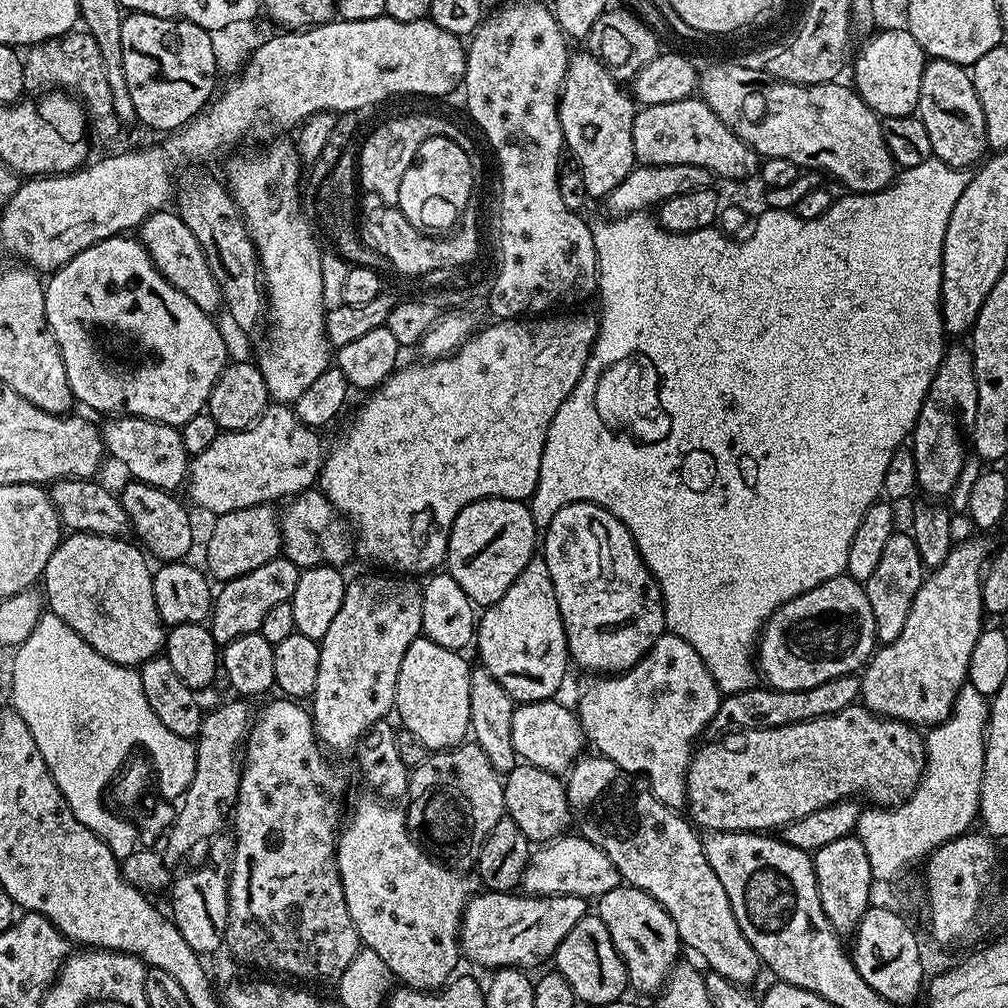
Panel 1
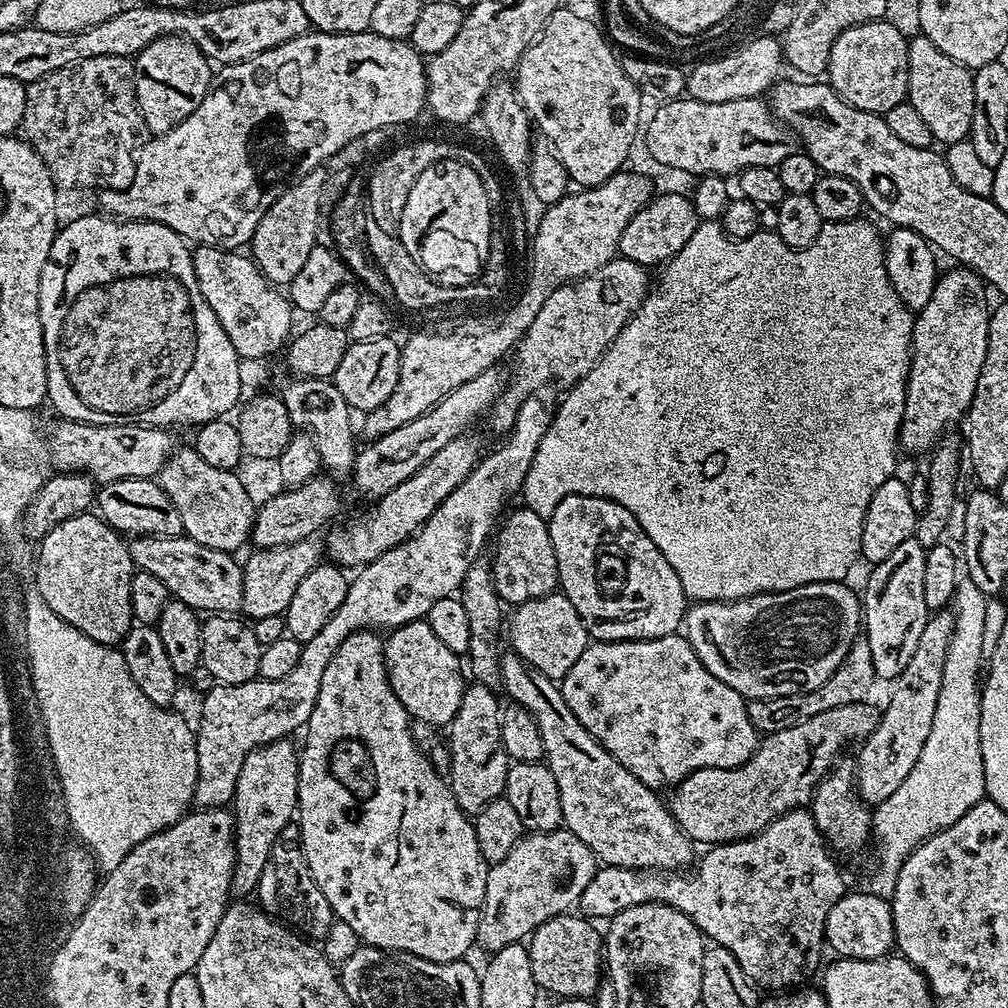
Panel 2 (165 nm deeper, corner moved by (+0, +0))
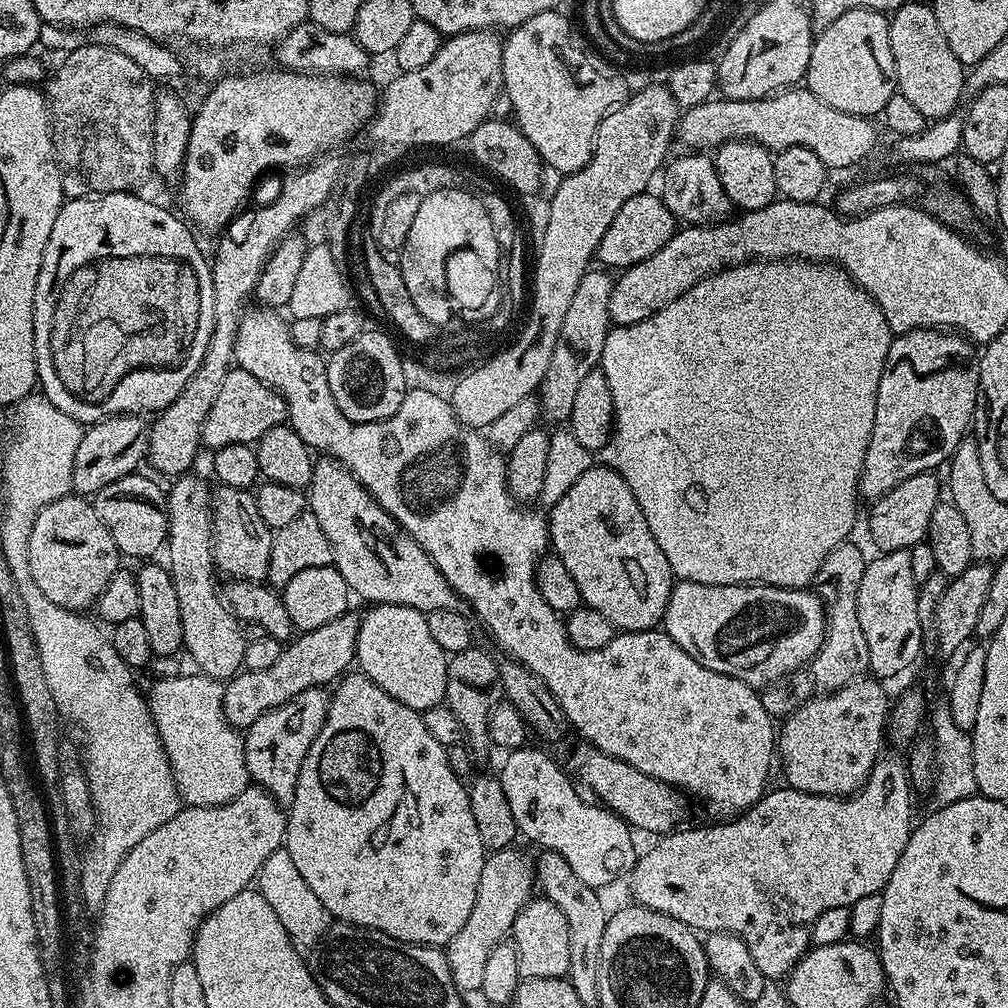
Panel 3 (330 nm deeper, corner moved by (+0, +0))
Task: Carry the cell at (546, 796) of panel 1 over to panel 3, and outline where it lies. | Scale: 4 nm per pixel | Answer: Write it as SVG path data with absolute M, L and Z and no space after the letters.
M525 746L509 751L505 755L508 757L504 760L504 769L499 769L498 772L502 790L506 790L506 799L510 801L510 810L514 814L517 833L523 839L525 836L526 839L541 844L539 846L541 849L561 855L569 863L571 870L574 870L587 886L596 889L606 882L627 877L638 859L636 844L632 841L634 832L628 821L617 816L615 812L609 812L599 803L587 804L580 797L581 789L574 783L573 777L563 767L560 769L546 753L532 747Z

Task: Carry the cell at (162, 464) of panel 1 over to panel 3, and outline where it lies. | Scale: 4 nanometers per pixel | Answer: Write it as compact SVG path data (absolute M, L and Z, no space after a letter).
M217 487L211 493L212 509L212 553L216 559L217 569L224 572L232 580L268 579L270 566L270 546L273 529L262 522L262 514L258 514L255 495L243 488Z

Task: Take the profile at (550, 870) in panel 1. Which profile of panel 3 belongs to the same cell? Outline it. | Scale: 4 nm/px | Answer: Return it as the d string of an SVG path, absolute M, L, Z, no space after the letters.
M516 850L493 852L482 866L482 878L478 886L478 894L474 902L474 910L470 910L470 918L466 918L466 926L454 934L454 938L446 946L446 955L450 974L461 993L479 993L482 986L482 974L486 971L486 958L494 946L498 946L511 933L514 918L528 905L534 896L534 864Z

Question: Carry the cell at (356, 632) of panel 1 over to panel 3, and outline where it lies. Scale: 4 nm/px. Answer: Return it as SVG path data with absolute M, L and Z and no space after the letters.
M345 675L335 685L336 693L334 691L331 693L326 722L318 738L314 738L314 746L310 746L306 754L306 762L302 762L296 797L286 812L288 817L286 851L290 854L290 858L294 858L294 866L298 866L298 874L306 878L306 886L310 886L314 894L318 894L318 902L322 902L329 917L345 924L356 924L360 928L373 928L404 944L445 947L452 941L454 934L458 934L458 930L466 926L466 918L470 918L470 910L474 910L474 902L482 878L482 866L486 859L482 838L478 838L478 826L474 826L474 814L470 814L468 789L465 781L456 776L454 770L450 770L446 748L434 740L434 734L426 728L421 713L390 698L390 694L386 694L386 690L378 687L368 676L352 675Z

